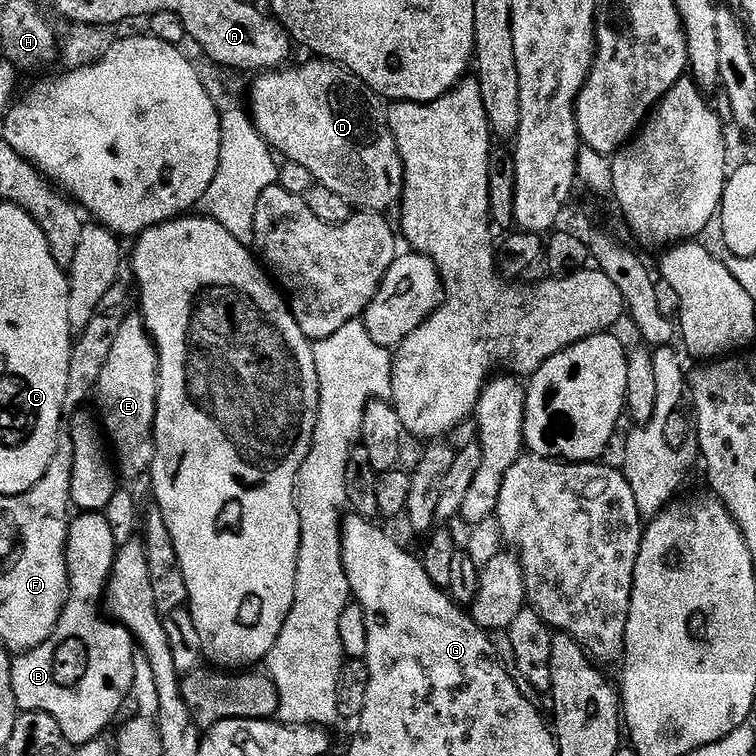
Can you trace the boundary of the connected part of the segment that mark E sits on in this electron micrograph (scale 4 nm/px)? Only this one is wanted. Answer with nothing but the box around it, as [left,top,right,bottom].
[94,314,160,482]

